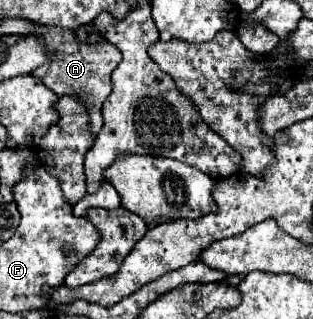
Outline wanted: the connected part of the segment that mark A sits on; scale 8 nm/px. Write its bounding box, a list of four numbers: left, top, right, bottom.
[33,27,121,139]

